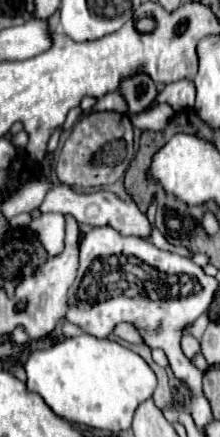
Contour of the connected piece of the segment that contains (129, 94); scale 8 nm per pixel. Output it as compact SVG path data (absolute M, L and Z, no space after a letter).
M137 73L137 77L129 77L129 81L121 81L119 93L127 101L127 113L139 115L145 109L149 109L157 97L157 83L151 77L145 77L145 73Z

